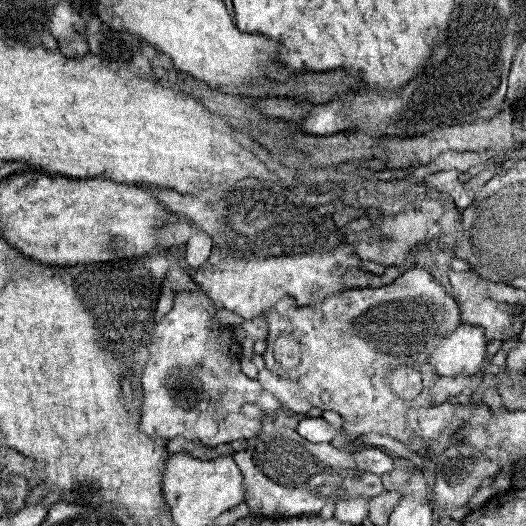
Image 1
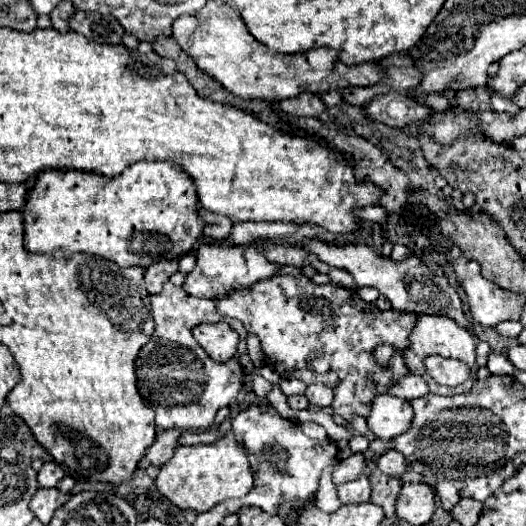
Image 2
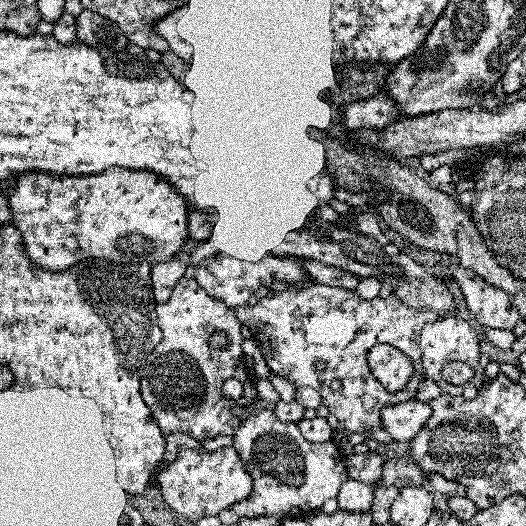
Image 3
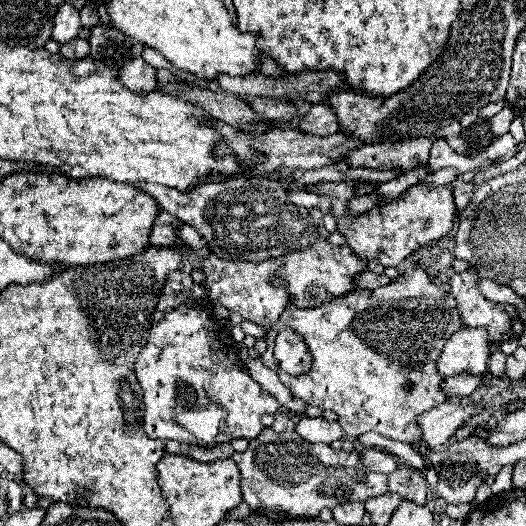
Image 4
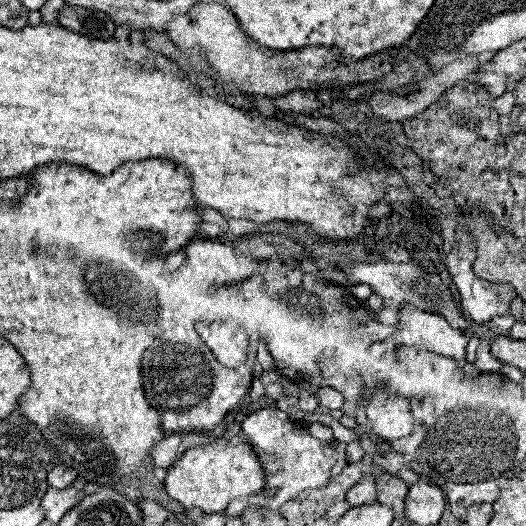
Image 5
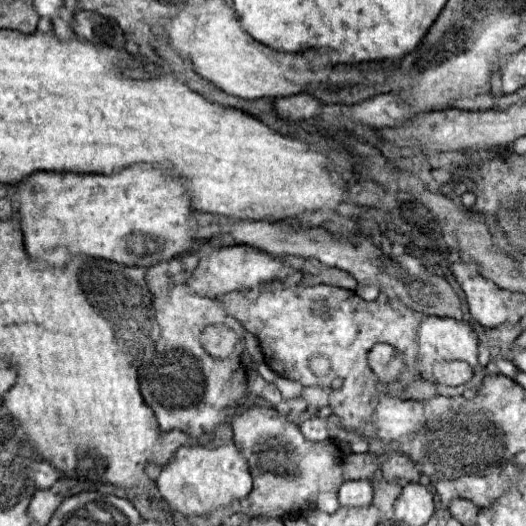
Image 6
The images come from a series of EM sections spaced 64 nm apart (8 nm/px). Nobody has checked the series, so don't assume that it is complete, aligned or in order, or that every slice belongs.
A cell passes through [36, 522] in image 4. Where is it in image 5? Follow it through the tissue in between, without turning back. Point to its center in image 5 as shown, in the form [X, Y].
[57, 501]

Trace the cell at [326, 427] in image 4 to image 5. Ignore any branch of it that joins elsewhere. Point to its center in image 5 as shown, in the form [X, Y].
[322, 432]

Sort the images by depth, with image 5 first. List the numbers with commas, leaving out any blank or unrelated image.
5, 2, 6, 3, 1, 4

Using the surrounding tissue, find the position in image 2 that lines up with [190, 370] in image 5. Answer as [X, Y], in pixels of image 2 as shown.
[182, 367]

